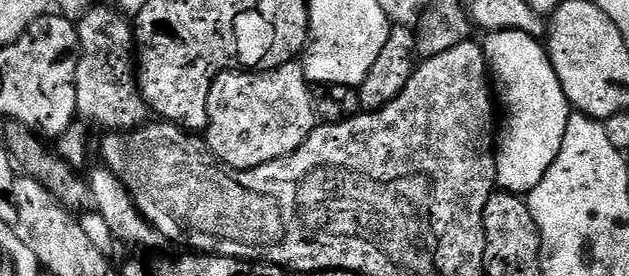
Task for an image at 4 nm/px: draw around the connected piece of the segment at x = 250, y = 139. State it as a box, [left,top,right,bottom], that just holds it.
[206,62,317,172]

